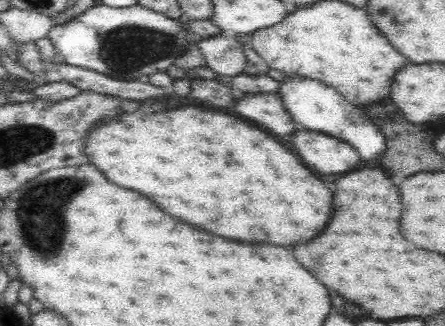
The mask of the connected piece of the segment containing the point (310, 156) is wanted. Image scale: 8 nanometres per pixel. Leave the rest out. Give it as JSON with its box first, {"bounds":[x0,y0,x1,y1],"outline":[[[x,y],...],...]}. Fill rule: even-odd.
{"bounds":[289,130,363,174],"outline":[[[297,130],[289,136],[289,144],[301,156],[303,164],[321,174],[343,174],[363,166],[353,146],[328,134]]]}

